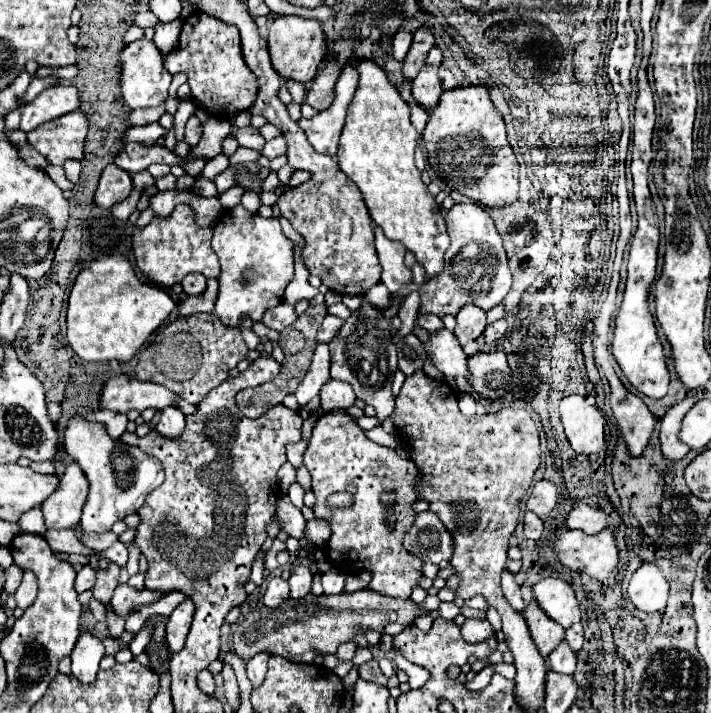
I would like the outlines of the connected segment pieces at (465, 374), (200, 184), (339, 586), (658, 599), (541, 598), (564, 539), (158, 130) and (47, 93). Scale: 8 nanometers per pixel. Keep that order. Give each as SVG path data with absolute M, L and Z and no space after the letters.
M436 332L430 334L428 344L424 344L428 356L436 364L436 368L444 374L446 382L450 380L470 380L470 370L468 370L468 356L464 354L458 338L448 332Z
M196 180L194 184L194 190L200 194L200 196L218 196L218 190L216 190L216 184L212 180Z
M328 570L322 574L322 586L324 586L324 594L340 594L344 592L344 580L346 574L340 570Z
M642 562L632 574L628 596L642 612L662 612L668 600L668 580L654 562Z
M544 578L534 584L532 590L540 608L544 608L546 614L554 618L560 626L570 628L572 624L580 622L580 608L568 582L560 578Z
M610 528L598 534L584 534L582 530L564 532L554 544L562 564L576 572L586 572L596 580L606 580L618 566L618 546Z
M158 122L146 124L146 126L132 126L132 128L124 134L124 140L126 140L126 142L140 142L140 144L154 146L164 132L166 132L166 130L164 130Z
M60 84L56 88L48 88L22 108L20 130L30 132L30 130L38 128L40 124L72 112L79 106L78 88L74 88L72 84L70 86Z

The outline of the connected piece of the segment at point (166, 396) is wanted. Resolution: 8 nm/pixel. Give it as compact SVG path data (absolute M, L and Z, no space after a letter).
M112 378L104 384L100 408L108 408L120 414L128 414L130 410L164 410L168 406L178 406L178 394L168 388L152 382L140 382L136 378Z

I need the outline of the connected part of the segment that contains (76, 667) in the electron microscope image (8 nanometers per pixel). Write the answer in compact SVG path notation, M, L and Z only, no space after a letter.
M80 632L72 650L72 674L82 682L92 682L104 656L104 644L92 632Z

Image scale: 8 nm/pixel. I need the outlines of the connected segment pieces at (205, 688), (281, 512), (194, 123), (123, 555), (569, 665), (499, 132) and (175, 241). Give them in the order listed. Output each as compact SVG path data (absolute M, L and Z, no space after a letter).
M202 670L200 676L198 676L198 686L200 686L202 692L206 692L206 694L214 694L214 690L216 690L214 676L212 676L208 670Z
M280 496L278 498L278 508L276 508L276 518L280 520L280 528L290 534L300 538L306 526L306 520L302 516L302 512L288 500L288 496Z
M190 116L188 124L186 124L186 134L184 134L184 142L188 142L190 146L196 146L202 138L202 122L196 116Z
M116 542L114 546L110 546L108 550L101 551L102 558L110 558L112 562L116 562L118 566L124 566L126 560L128 560L128 550L126 550L126 544L122 542Z
M562 640L548 656L548 668L562 672L562 674L572 674L576 670L576 654L572 652L570 644L566 640Z
M486 86L446 90L428 118L424 144L428 148L428 164L452 190L488 208L502 208L518 200L518 160L508 142L506 122L492 104Z
M180 204L166 218L154 216L154 220L148 226L144 228L134 226L132 250L134 250L136 266L148 280L166 288L180 284L182 278L192 272L200 272L206 278L218 278L220 262L210 246L210 238L212 238L212 228L200 226L196 222L194 210L188 204Z

